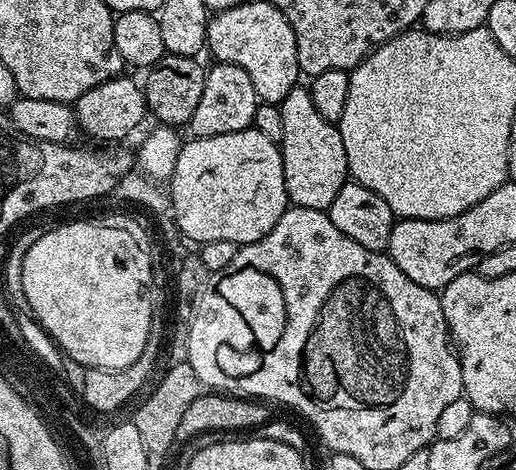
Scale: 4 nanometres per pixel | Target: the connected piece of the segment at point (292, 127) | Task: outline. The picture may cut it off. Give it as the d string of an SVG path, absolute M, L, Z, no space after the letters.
M304 85L290 89L290 93L286 93L278 106L282 113L282 141L278 146L289 204L293 207L327 211L334 197L338 197L338 189L342 189L342 185L350 179L346 145L342 145L339 126L326 121L326 117L318 113L308 88Z

